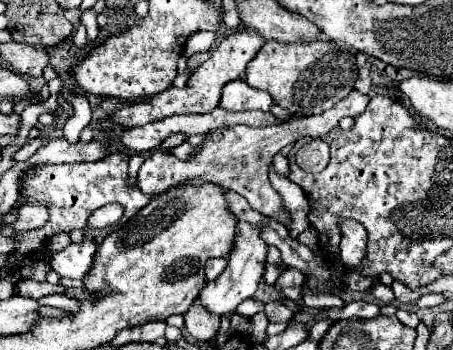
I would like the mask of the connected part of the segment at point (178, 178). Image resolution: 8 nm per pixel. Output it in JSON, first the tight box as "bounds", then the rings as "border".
{"bounds":[138,89,370,226],"border":[[[354,89],[346,99],[342,99],[342,103],[336,103],[332,109],[328,109],[320,115],[298,117],[298,119],[290,119],[286,123],[278,123],[278,125],[262,127],[262,129],[254,129],[248,125],[222,127],[218,131],[206,133],[204,141],[198,145],[198,151],[192,153],[186,161],[174,157],[170,151],[158,149],[140,167],[138,185],[142,187],[142,191],[150,191],[150,195],[158,195],[158,193],[162,193],[178,183],[214,181],[214,183],[224,185],[226,189],[240,193],[242,197],[248,199],[250,207],[254,207],[262,215],[268,215],[276,221],[282,221],[282,224],[286,226],[290,220],[288,209],[284,207],[280,193],[276,189],[272,189],[270,179],[268,179],[268,165],[272,163],[272,157],[282,147],[298,141],[300,137],[312,137],[312,139],[324,137],[328,131],[332,131],[338,125],[338,121],[342,117],[356,117],[358,113],[362,113],[366,109],[368,101],[370,101],[368,95]]]}

